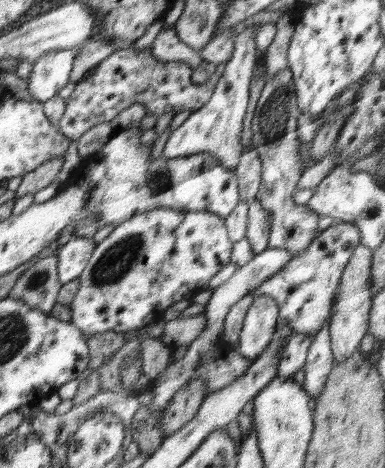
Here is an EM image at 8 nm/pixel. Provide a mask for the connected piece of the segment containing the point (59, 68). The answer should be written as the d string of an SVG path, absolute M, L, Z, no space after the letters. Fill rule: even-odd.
M58 49L36 60L28 87L34 99L44 103L60 96L60 91L70 85L77 56L77 49Z

